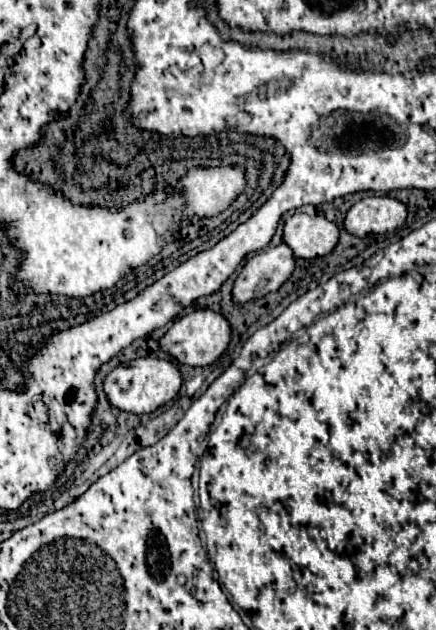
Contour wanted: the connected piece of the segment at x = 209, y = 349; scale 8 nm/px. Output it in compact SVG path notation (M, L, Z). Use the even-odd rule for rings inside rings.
M195 310L173 322L169 332L161 338L161 346L165 352L175 356L181 364L209 366L227 350L229 340L231 340L231 326L225 316L213 310Z

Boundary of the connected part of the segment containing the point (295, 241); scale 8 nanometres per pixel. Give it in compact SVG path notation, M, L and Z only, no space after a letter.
M293 214L285 220L283 240L293 250L295 258L311 260L327 256L335 248L339 240L339 228L319 214Z

